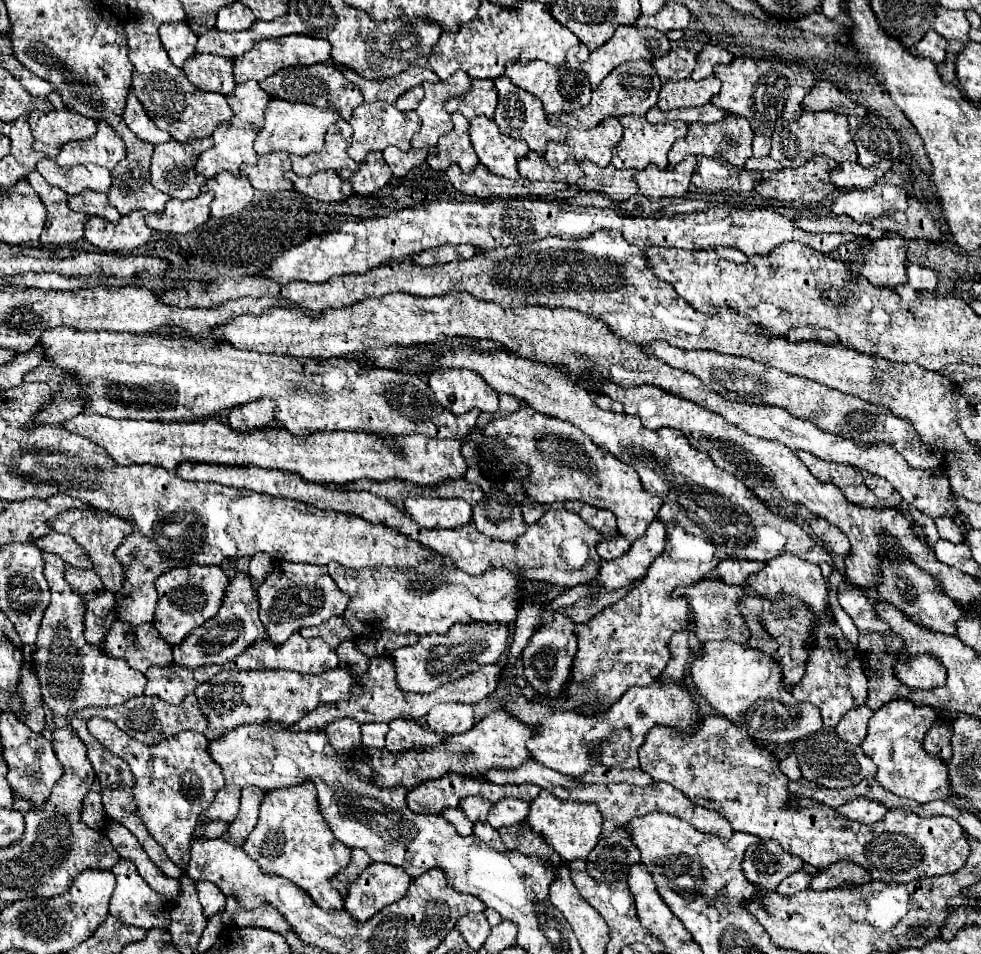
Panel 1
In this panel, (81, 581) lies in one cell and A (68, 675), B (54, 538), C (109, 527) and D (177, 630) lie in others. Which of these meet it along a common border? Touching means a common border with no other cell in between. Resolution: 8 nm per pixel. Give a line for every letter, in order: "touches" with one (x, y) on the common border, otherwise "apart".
A: touches (71, 587)
B: touches (79, 567)
C: touches (99, 578)
D: apart

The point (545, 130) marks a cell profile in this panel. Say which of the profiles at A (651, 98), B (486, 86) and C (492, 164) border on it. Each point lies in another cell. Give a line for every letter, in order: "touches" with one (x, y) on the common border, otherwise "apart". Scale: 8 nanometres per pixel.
A: touches (560, 125)
B: touches (496, 96)
C: touches (510, 135)

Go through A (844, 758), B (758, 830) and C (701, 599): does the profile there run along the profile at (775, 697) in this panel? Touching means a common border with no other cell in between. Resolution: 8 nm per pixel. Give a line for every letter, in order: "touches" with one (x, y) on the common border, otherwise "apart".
A: touches (807, 736)
B: touches (741, 728)
C: touches (723, 640)

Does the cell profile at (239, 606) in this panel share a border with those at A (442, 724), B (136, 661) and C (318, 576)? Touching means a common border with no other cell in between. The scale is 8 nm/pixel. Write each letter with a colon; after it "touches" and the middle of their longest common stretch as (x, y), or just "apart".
A: apart
B: touches (172, 655)
C: touches (259, 616)

